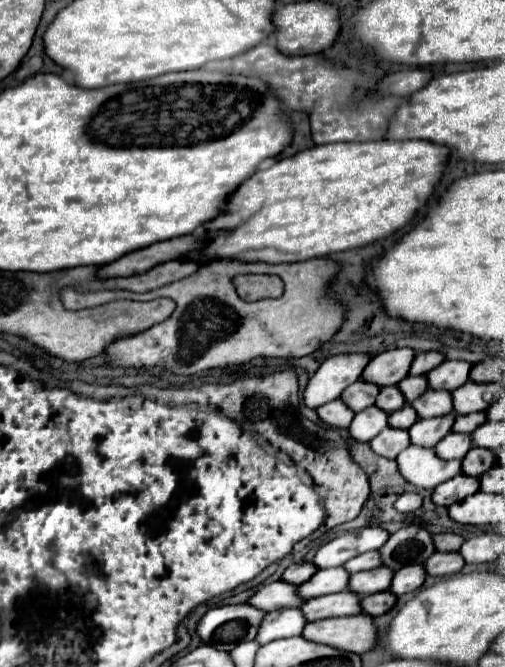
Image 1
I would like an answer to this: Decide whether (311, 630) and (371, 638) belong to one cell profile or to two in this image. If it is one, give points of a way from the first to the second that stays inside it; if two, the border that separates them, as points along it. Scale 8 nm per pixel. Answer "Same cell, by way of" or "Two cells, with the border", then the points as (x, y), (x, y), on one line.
Same cell, by way of (341, 637)

